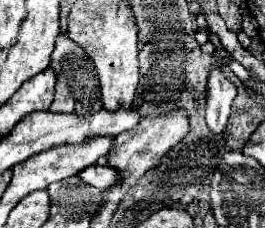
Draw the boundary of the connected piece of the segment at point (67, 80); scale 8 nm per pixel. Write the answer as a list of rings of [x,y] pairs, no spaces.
[[[63,31],[63,33],[57,37],[57,41],[55,41],[55,51],[53,51],[53,55],[51,55],[49,69],[53,69],[53,63],[57,63],[55,69],[57,69],[57,67],[59,67],[59,69],[57,69],[57,83],[55,83],[55,99],[53,99],[51,107],[49,107],[49,111],[53,111],[53,113],[83,115],[88,113],[89,110],[93,112],[100,110],[97,103],[95,106],[91,103],[92,101],[97,101],[96,97],[91,98],[86,96],[83,99],[83,95],[99,95],[99,81],[97,81],[97,73],[95,73],[93,61],[85,55],[85,49],[83,49],[83,47],[75,45],[75,43],[69,39],[67,31]]]

